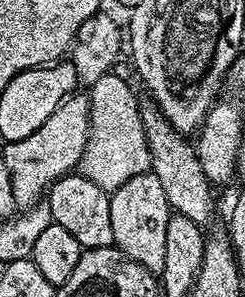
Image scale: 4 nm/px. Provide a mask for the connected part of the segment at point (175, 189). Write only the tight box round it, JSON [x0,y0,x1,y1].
[139,98,214,226]

